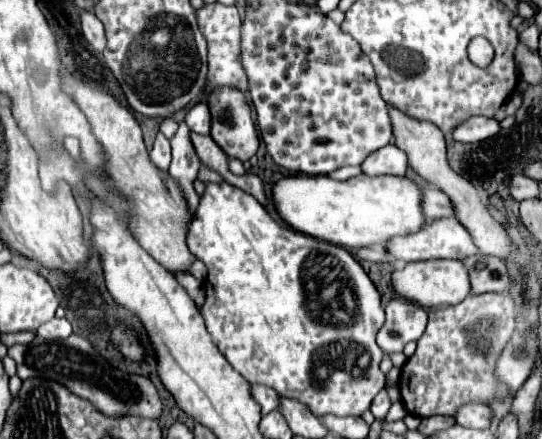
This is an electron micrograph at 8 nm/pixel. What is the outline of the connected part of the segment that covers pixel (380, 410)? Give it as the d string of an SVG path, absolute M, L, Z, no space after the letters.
M384 388L376 398L374 398L374 402L372 402L372 414L376 416L376 420L384 420L386 418L386 414L388 414L388 410L390 410L390 398L388 398L388 390Z

